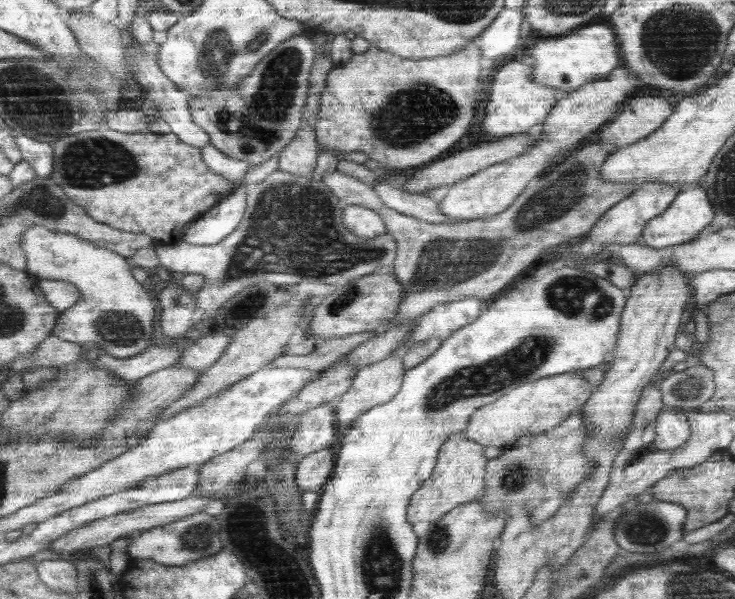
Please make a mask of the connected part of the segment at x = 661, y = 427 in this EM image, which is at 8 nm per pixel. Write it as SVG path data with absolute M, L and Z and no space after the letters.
M666 405L656 421L656 434L652 447L658 451L675 449L690 437L690 424L685 410L681 407Z

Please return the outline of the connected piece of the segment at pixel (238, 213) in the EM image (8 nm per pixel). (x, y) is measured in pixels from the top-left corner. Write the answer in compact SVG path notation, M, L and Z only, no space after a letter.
M240 186L226 200L226 206L218 206L194 218L185 227L184 241L196 246L218 244L230 234L244 216L247 208L246 187Z

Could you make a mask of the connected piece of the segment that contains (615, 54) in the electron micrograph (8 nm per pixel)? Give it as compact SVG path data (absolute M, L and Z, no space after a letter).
M604 22L582 25L563 35L542 36L534 44L530 44L530 48L526 48L526 54L530 56L530 59L534 58L534 64L531 67L531 80L536 85L548 86L566 95L574 93L592 82L606 79L614 72L616 66L622 64L619 58L620 52L618 52L618 36Z

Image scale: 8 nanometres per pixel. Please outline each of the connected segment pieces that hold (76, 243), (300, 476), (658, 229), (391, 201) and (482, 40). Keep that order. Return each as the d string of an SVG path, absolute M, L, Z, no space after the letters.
M40 224L32 225L24 233L22 246L30 260L28 273L42 279L72 282L82 292L76 306L61 313L55 336L88 347L93 344L116 358L132 358L150 346L152 332L156 330L154 302L134 278L126 255L110 247L98 247L72 232L62 233Z
M330 447L308 454L300 460L297 467L297 485L302 490L322 494L334 466L334 454Z
M699 185L690 188L684 188L678 198L674 200L663 214L658 215L649 221L645 226L644 232L641 234L640 241L652 247L666 248L674 245L681 245L684 242L692 241L702 233L717 216L713 204L710 203L709 196L706 194L705 188Z
M374 182L372 187L385 206L400 211L401 214L410 215L433 224L444 224L444 222L446 224L460 224L460 222L469 221L444 215L440 211L439 203L429 198L429 195L406 192L400 188L392 188L390 184L383 182Z
M506 8L498 13L496 20L474 38L473 42L482 50L483 58L498 58L510 54L522 38L524 11Z

